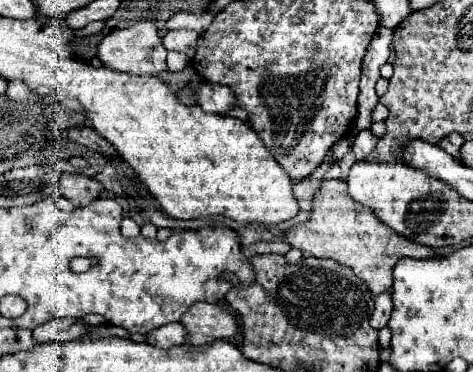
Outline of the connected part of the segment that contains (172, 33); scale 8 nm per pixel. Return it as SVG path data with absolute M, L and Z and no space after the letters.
M169 30L165 36L163 36L163 44L167 50L175 50L175 52L183 52L185 56L193 58L195 56L195 50L197 50L197 40L199 40L199 34L193 32L193 30Z

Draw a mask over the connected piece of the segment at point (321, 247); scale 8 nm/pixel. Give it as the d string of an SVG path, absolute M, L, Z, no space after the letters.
M323 180L321 188L317 190L313 198L313 210L309 214L309 220L293 226L285 234L279 236L279 240L291 244L293 248L307 252L315 258L331 258L339 262L341 266L347 266L355 270L355 276L361 278L373 294L381 294L385 290L391 290L391 268L395 262L403 256L409 258L431 258L435 256L433 248L421 246L417 242L411 242L393 228L385 226L381 220L375 218L373 212L365 210L361 204L353 202L347 194L345 180Z

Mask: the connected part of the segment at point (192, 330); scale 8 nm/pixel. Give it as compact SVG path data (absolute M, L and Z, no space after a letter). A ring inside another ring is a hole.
M197 302L179 320L187 330L187 342L195 346L209 344L213 340L229 340L237 334L237 320L217 304Z

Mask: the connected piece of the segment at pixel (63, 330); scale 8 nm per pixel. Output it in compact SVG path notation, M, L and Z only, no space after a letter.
M67 318L67 320L51 320L37 326L33 330L33 338L37 342L55 342L55 340L61 342L61 340L77 340L85 332L89 332L89 326L83 320Z

